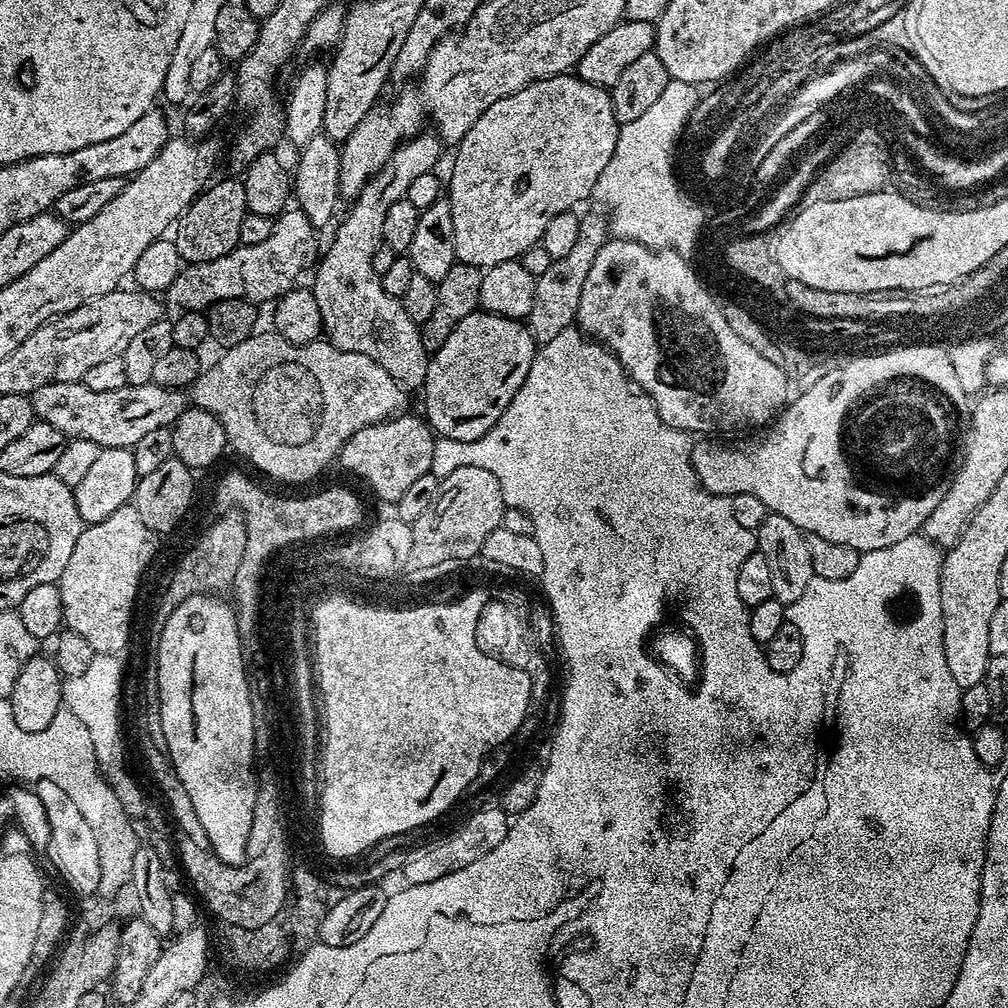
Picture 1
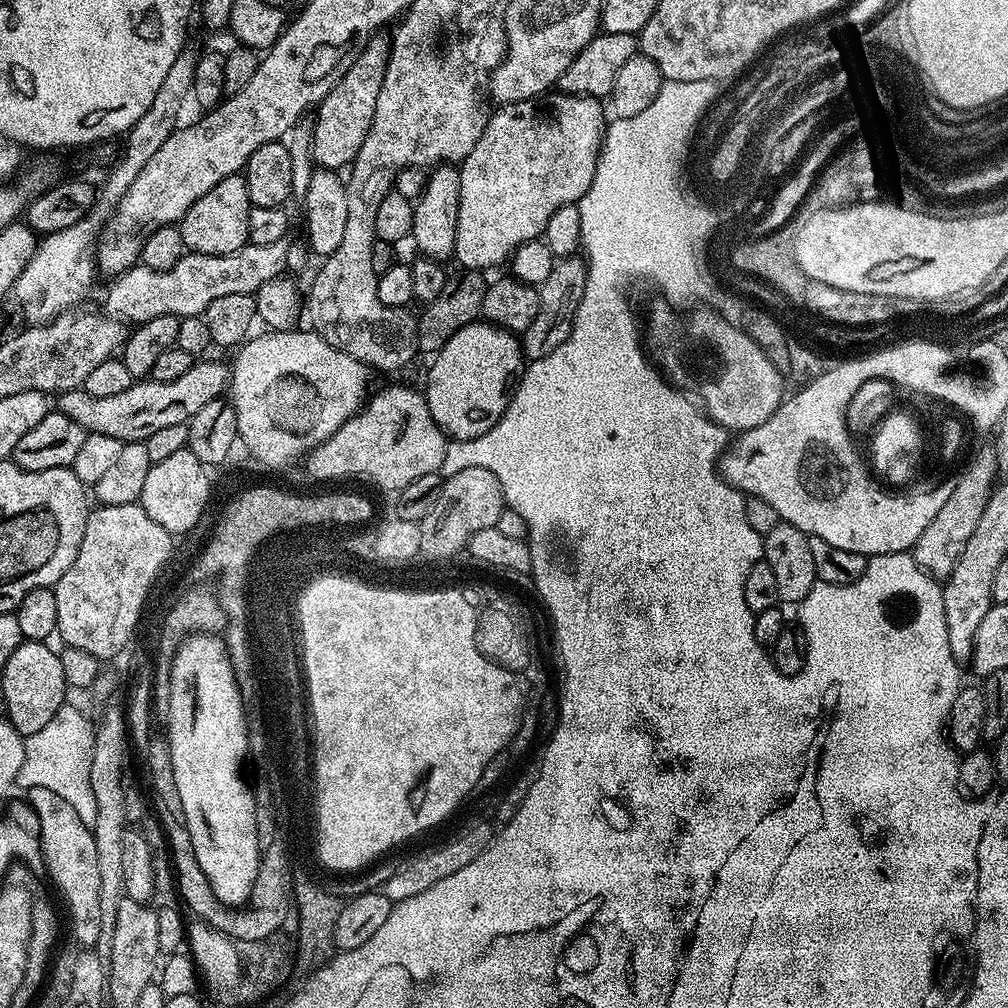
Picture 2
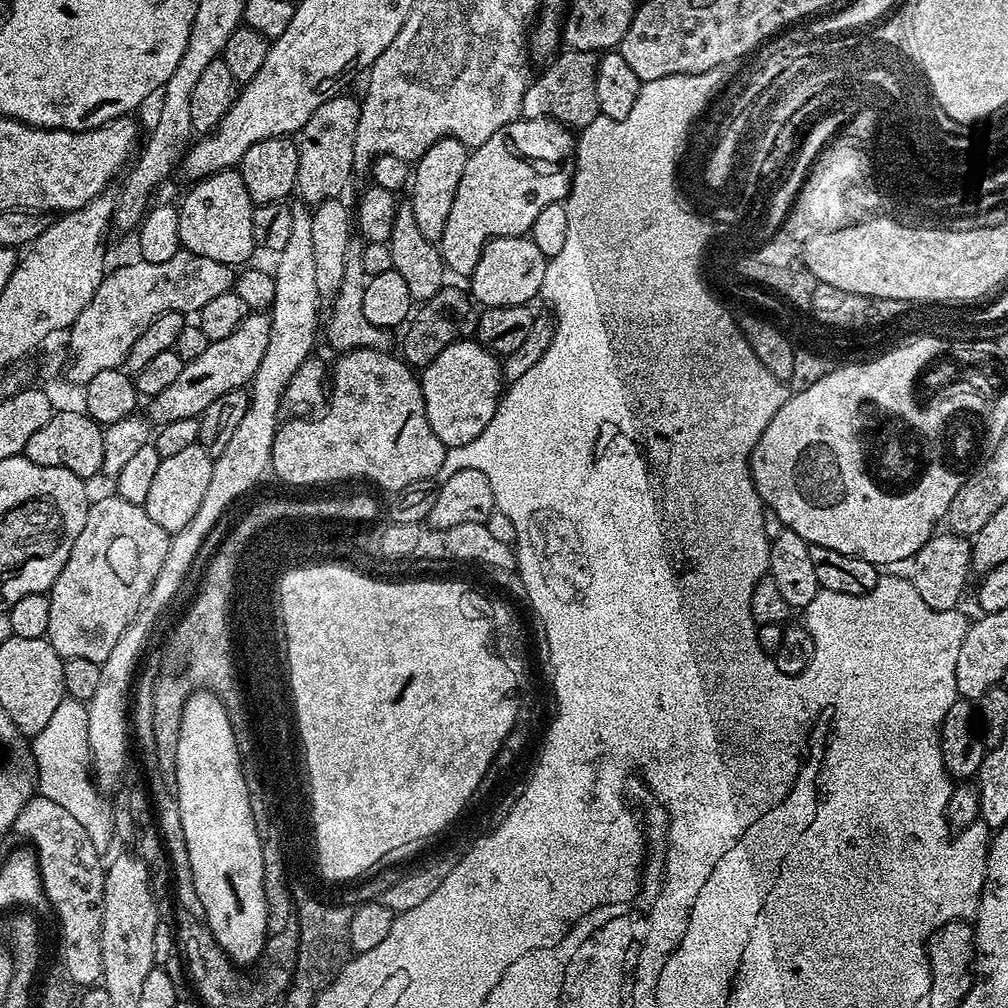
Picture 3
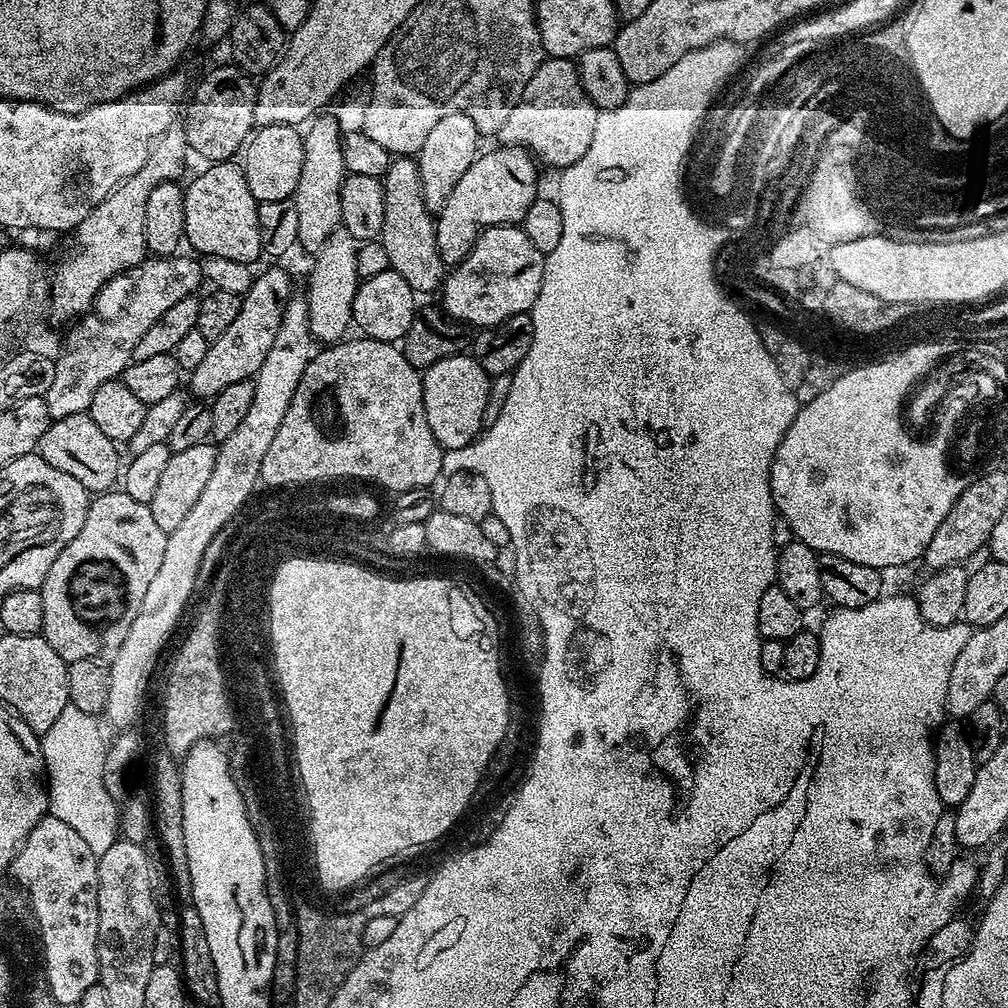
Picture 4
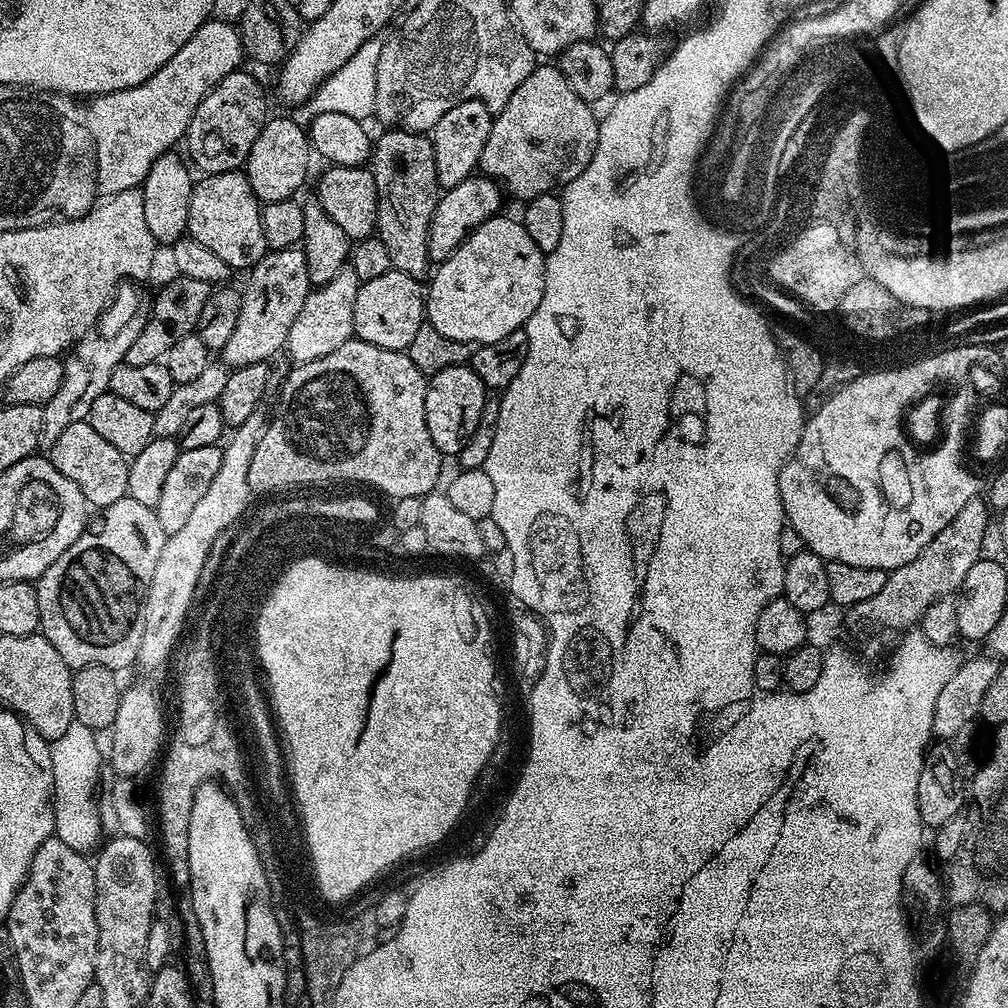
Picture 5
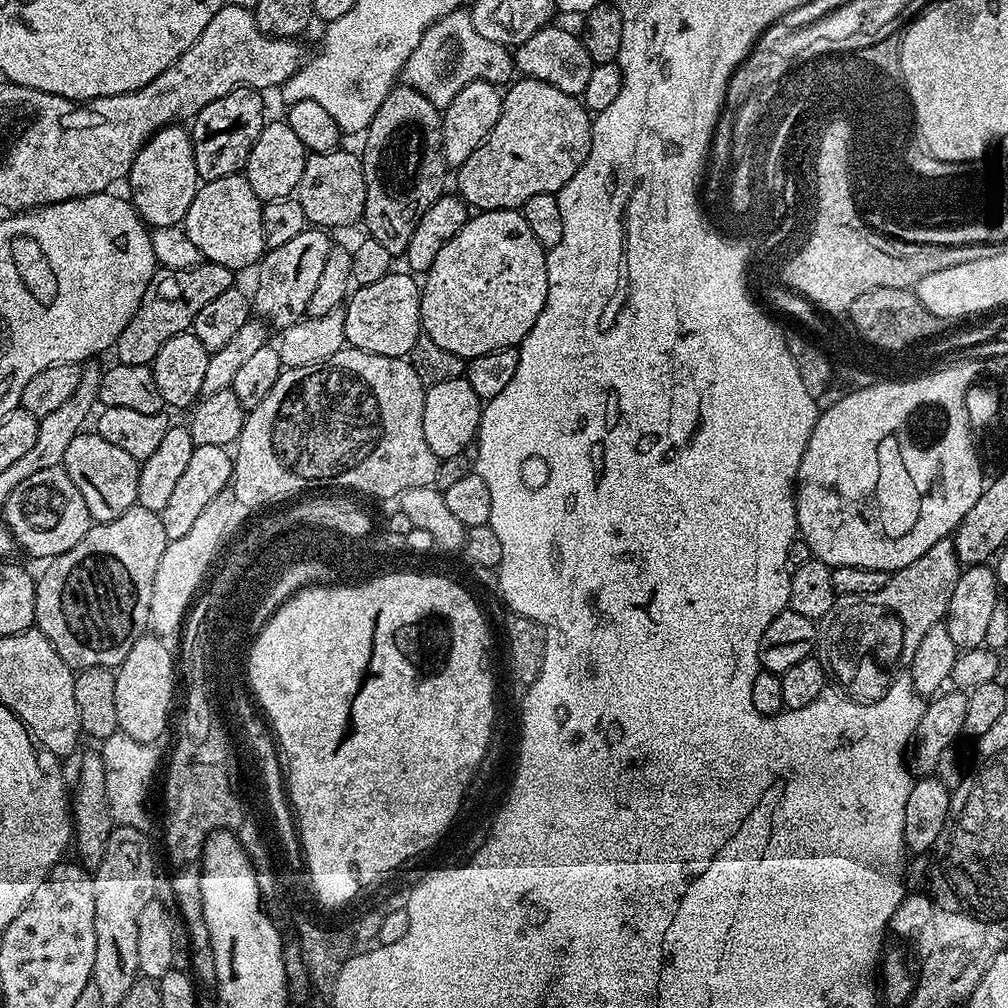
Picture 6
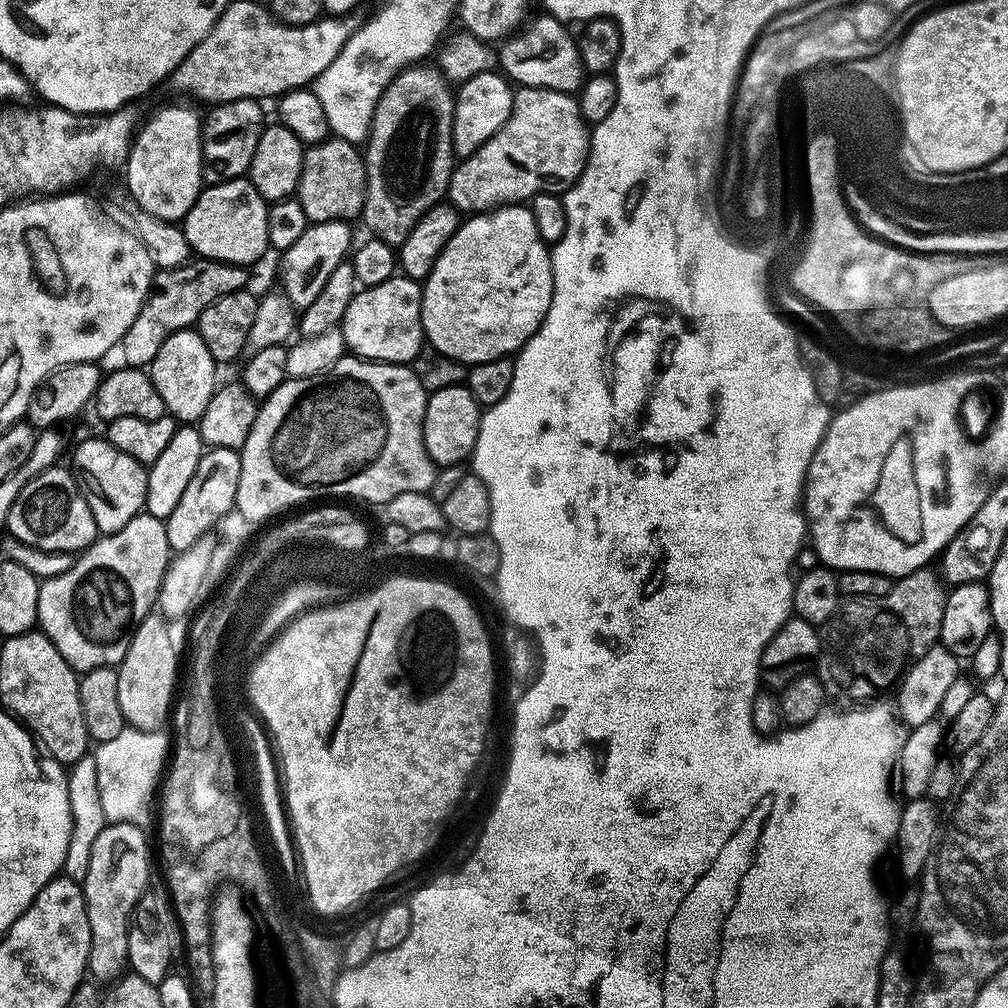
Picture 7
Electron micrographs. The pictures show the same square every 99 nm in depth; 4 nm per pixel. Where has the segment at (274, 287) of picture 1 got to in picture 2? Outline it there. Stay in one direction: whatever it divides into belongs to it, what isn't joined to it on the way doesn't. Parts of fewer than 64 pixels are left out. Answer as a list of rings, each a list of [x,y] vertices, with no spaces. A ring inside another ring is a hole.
[[[284,240],[271,246],[245,244],[239,252],[225,256],[211,256],[201,252],[188,252],[180,257],[170,270],[150,270],[143,266],[128,268],[111,281],[104,296],[103,311],[128,326],[145,324],[150,318],[162,314],[171,316],[199,316],[214,298],[226,294],[254,294],[262,282],[270,282],[285,271],[288,263],[288,244]]]

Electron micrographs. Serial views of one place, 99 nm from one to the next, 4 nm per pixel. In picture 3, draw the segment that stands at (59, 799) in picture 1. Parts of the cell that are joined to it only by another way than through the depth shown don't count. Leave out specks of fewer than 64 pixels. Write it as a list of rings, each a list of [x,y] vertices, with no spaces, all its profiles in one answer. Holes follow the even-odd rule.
[[[33,794],[24,803],[24,808],[16,819],[15,835],[27,842],[36,853],[40,867],[41,880],[45,894],[52,905],[55,919],[60,919],[60,956],[64,959],[62,971],[73,985],[92,986],[102,977],[102,910],[104,909],[104,873],[105,865],[100,865],[102,854],[94,850],[94,842],[90,842],[90,834],[78,823],[71,814],[58,802],[50,802],[50,798]]]

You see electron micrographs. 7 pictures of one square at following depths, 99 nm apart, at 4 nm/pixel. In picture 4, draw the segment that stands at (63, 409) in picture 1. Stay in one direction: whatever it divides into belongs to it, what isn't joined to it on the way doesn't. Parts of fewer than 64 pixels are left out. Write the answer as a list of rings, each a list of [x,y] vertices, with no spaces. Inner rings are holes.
[[[268,268],[261,276],[259,273],[253,279],[248,293],[241,299],[238,318],[234,318],[222,338],[209,343],[206,358],[202,358],[202,363],[190,373],[191,395],[196,398],[211,398],[226,390],[226,386],[231,386],[233,382],[252,380],[278,335],[284,308],[293,295],[292,280],[282,269]]]

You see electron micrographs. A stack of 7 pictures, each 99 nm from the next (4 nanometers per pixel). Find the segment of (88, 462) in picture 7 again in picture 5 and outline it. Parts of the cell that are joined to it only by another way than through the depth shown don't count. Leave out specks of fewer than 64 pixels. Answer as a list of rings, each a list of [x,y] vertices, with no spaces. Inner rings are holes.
[[[79,420],[68,426],[51,444],[50,452],[52,465],[66,474],[66,478],[70,478],[78,490],[82,490],[84,499],[93,509],[110,506],[110,502],[118,502],[118,498],[128,494],[129,461],[121,452],[114,450],[114,446],[110,446],[110,442],[106,442],[106,438],[102,438],[102,434],[98,434],[98,430],[94,430],[87,420]]]

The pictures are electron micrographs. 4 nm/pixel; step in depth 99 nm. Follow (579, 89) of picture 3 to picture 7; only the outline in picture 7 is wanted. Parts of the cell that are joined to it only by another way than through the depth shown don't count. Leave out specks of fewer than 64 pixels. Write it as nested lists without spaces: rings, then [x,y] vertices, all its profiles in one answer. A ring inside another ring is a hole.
[[[517,87],[512,94],[510,118],[474,154],[463,157],[453,167],[448,183],[447,203],[461,214],[483,214],[501,206],[516,206],[531,201],[539,192],[563,193],[582,174],[588,158],[589,125],[580,114],[575,95],[549,88]]]

